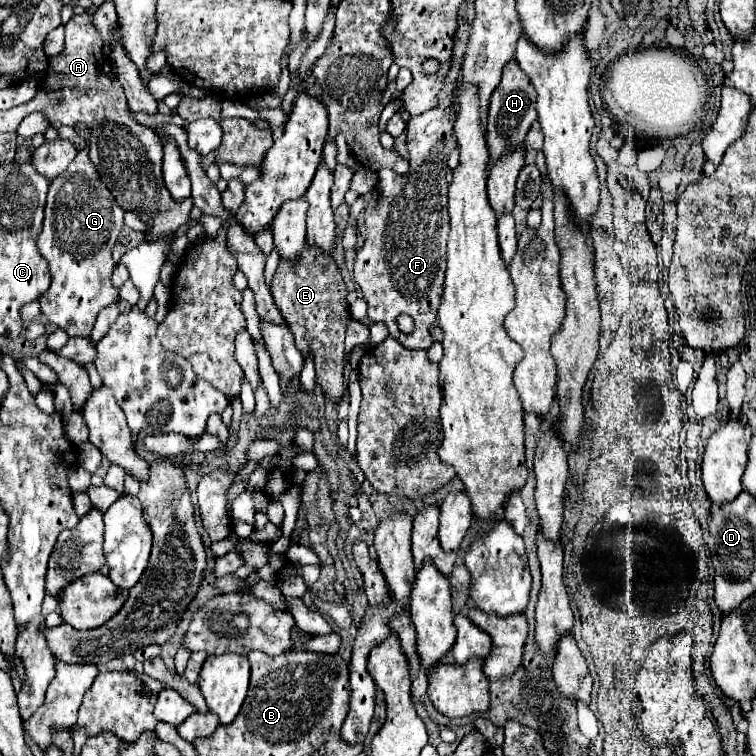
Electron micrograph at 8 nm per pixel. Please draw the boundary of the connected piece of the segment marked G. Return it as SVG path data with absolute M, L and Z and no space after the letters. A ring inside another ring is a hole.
M76 124L74 130L82 140L86 140L86 146L78 152L68 170L52 180L48 190L44 228L38 238L38 252L48 262L52 284L48 292L40 296L40 304L42 314L48 318L48 322L62 328L70 338L88 338L98 312L118 300L118 290L110 280L114 272L112 246L116 244L118 232L124 224L124 214L100 180L88 156L90 128L86 124Z

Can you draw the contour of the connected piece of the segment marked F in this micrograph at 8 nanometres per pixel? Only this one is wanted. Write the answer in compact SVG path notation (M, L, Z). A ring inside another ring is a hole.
M434 108L434 110L428 110L420 116L414 116L410 118L408 122L408 152L410 152L410 172L406 176L398 176L398 174L392 174L390 170L380 170L380 178L378 178L378 184L376 184L376 192L378 194L372 194L372 198L368 200L366 204L366 242L364 246L356 252L356 262L354 262L354 278L362 290L362 298L368 302L368 318L372 322L384 322L390 330L390 336L394 340L398 340L404 348L408 350L428 350L432 346L432 338L430 338L430 324L436 324L436 308L438 308L438 302L440 302L440 294L442 294L442 284L444 284L444 272L446 272L446 238L448 238L448 230L450 230L450 222L448 222L448 210L446 210L446 202L448 202L448 180L446 176L442 176L442 168L446 168L446 160L448 160L448 154L456 148L456 136L454 136L454 130L452 130L452 122L454 122L454 108L448 108L448 110L440 110L440 108ZM398 314L410 314L416 322L416 328L410 336L404 336L398 326L396 326L396 316Z

